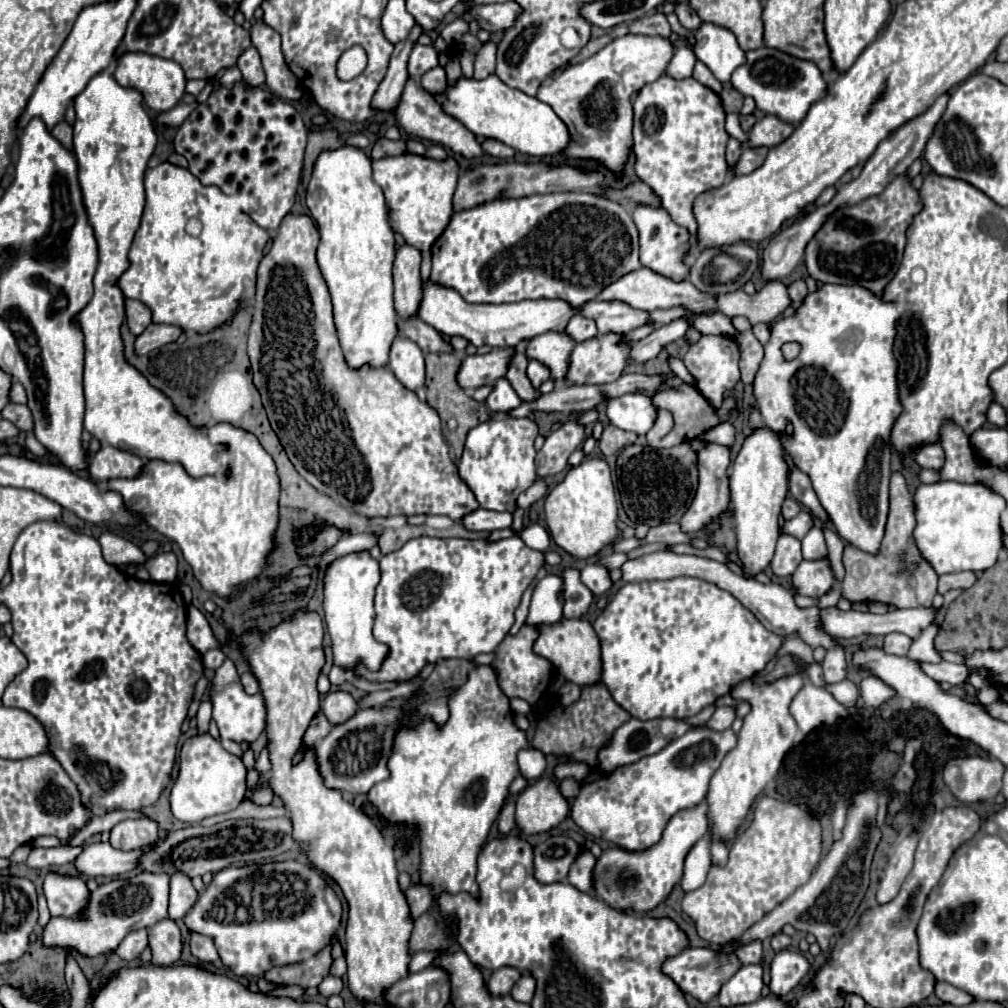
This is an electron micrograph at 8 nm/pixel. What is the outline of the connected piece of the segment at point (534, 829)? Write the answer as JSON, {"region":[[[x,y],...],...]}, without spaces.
{"region":[[[540,777],[532,785],[528,785],[516,799],[516,823],[526,835],[544,833],[558,827],[568,817],[568,813],[570,813],[570,805],[566,797],[560,793],[554,777]]]}

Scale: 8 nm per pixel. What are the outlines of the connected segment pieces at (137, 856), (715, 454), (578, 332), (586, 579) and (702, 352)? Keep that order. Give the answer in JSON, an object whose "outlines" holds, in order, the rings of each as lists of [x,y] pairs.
{"outlines":[[[[166,833],[160,835],[160,839],[148,847],[140,847],[134,851],[118,851],[110,843],[92,843],[86,845],[82,855],[74,861],[76,869],[88,877],[100,877],[100,875],[122,875],[138,871],[138,863],[146,851],[160,845],[164,841]]],[[[704,443],[704,447],[698,451],[698,491],[684,513],[680,525],[684,533],[696,533],[700,531],[706,523],[714,521],[730,503],[730,489],[728,489],[728,475],[726,469],[730,465],[730,447],[718,445],[718,443]]],[[[574,315],[574,317],[568,321],[566,331],[570,333],[570,337],[572,337],[576,343],[580,343],[580,341],[586,341],[586,339],[590,339],[590,337],[596,335],[596,325],[594,325],[592,319],[588,319],[588,317],[584,317],[584,315]]],[[[588,563],[582,571],[582,583],[594,593],[594,595],[606,595],[612,587],[612,579],[610,579],[610,571],[608,567],[600,565],[600,563]]],[[[704,335],[696,345],[692,345],[684,357],[684,363],[688,371],[696,377],[696,389],[714,405],[716,409],[722,405],[724,393],[734,389],[734,385],[740,381],[740,347],[734,337],[724,335]]]]}

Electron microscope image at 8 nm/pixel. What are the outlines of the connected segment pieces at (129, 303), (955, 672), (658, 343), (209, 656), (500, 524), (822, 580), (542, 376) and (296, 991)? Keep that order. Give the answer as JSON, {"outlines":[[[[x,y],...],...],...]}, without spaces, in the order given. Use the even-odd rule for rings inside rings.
{"outlines":[[[[126,299],[126,321],[134,335],[140,335],[152,323],[152,311],[134,299]]],[[[942,661],[938,665],[932,663],[920,663],[922,669],[926,669],[926,673],[930,673],[930,677],[934,677],[938,683],[950,683],[954,685],[964,685],[968,681],[968,667],[966,665],[958,665],[958,663],[948,663]]],[[[678,317],[674,321],[670,321],[668,325],[662,325],[660,329],[652,331],[648,337],[640,339],[634,347],[632,347],[632,359],[634,361],[650,361],[656,359],[658,353],[672,341],[682,339],[686,329],[690,327],[690,317]]],[[[210,649],[202,659],[204,659],[204,667],[206,669],[218,669],[224,663],[226,655],[220,649]]],[[[476,509],[474,513],[462,519],[464,527],[470,531],[494,531],[494,529],[510,529],[512,513],[494,513],[488,509]]],[[[828,557],[816,561],[802,561],[792,575],[792,585],[800,595],[808,597],[822,597],[826,595],[832,585],[836,583],[832,563]]],[[[530,361],[530,363],[528,363],[528,369],[526,369],[526,375],[528,375],[532,387],[540,387],[544,381],[548,381],[550,371],[548,371],[542,363],[538,363],[538,361]]],[[[285,986],[277,988],[269,993],[266,993],[268,996],[273,997],[288,997],[291,999],[298,999],[303,997],[305,994],[305,989],[300,986]]]]}

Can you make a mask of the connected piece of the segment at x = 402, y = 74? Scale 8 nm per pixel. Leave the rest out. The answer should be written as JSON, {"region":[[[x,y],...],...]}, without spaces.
{"region":[[[414,25],[412,31],[408,33],[408,37],[400,43],[394,45],[394,53],[392,53],[392,59],[390,59],[390,67],[388,67],[388,73],[384,77],[384,81],[380,83],[376,95],[374,95],[374,101],[372,101],[372,107],[374,109],[380,109],[380,111],[392,111],[396,105],[398,105],[398,99],[400,99],[400,93],[404,89],[404,83],[408,79],[408,71],[406,71],[406,61],[408,61],[408,55],[414,47],[414,43],[418,41],[422,33],[422,27],[420,25]]]}

